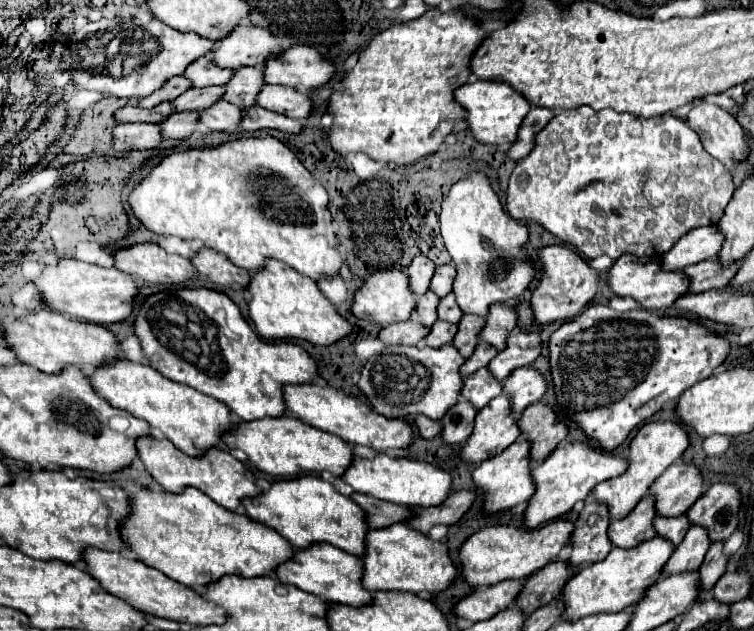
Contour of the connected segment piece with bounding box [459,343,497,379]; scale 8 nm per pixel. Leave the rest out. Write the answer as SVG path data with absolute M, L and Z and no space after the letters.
M477 343L473 355L471 355L471 357L461 365L461 369L459 369L461 377L465 379L465 377L469 377L469 373L475 373L475 371L481 369L481 367L487 367L489 361L491 361L495 355L497 355L497 351L495 351L491 345L487 345L487 343Z

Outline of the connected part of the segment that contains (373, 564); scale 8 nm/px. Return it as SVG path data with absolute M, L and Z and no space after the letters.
M395 523L383 529L369 529L365 533L365 553L361 583L367 591L391 589L391 591L429 591L437 593L451 585L457 569L449 559L447 547L439 541L431 541L427 535L411 529L407 523Z

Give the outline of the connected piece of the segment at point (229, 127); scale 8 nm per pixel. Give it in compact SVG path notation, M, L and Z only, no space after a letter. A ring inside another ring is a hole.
M215 101L211 107L197 111L199 113L199 121L203 121L205 129L211 131L235 131L239 117L241 117L241 109L237 105L231 105L229 101Z

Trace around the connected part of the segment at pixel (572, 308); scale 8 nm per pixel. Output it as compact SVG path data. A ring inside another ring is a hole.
M551 245L551 247L543 247L537 251L539 255L539 285L531 295L531 311L533 311L533 319L537 325L547 325L553 321L565 321L575 317L597 293L597 283L599 283L599 273L593 271L587 261L577 255L575 251L563 247L563 245Z

